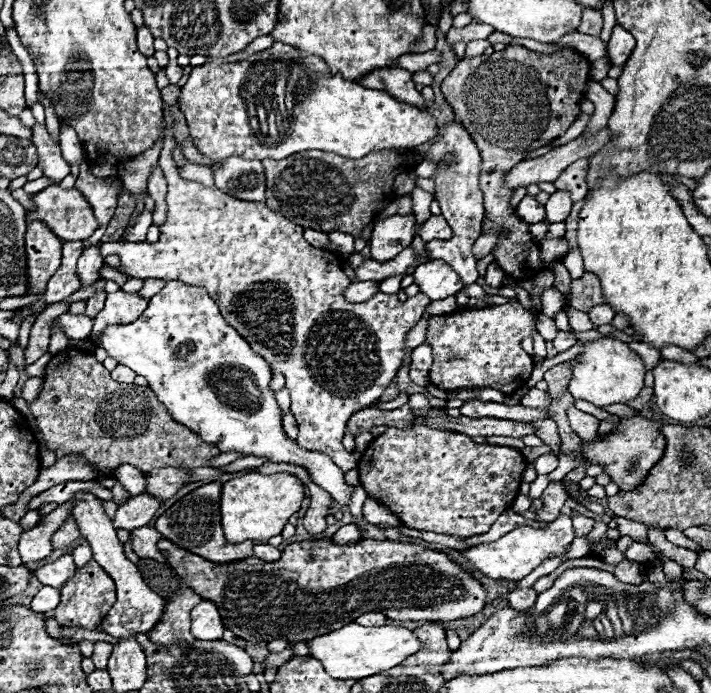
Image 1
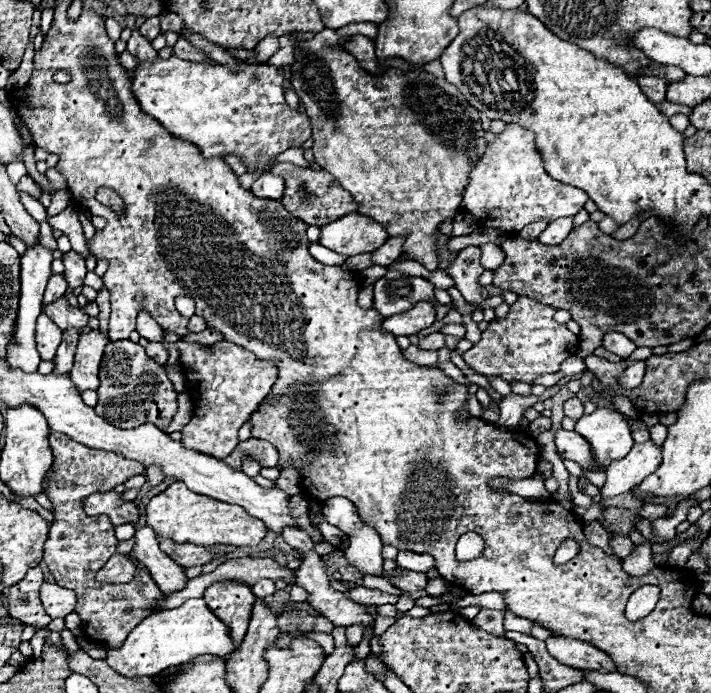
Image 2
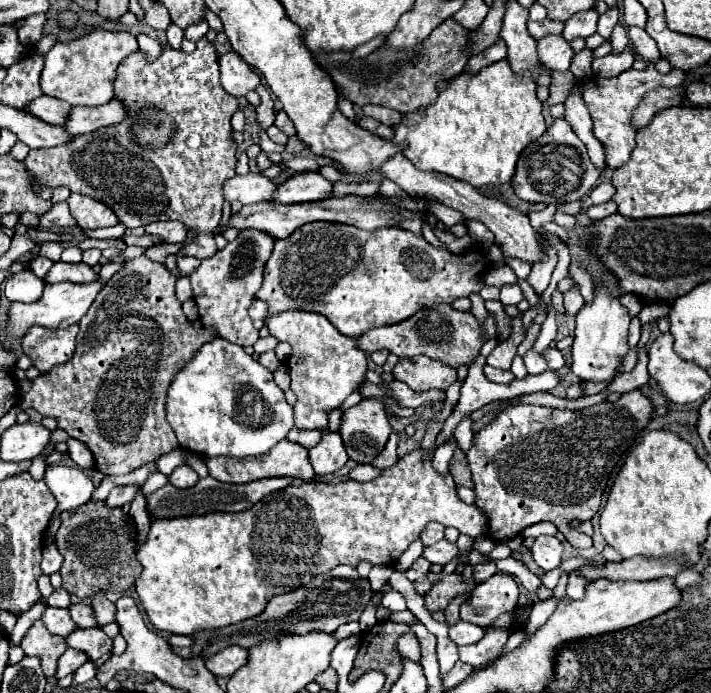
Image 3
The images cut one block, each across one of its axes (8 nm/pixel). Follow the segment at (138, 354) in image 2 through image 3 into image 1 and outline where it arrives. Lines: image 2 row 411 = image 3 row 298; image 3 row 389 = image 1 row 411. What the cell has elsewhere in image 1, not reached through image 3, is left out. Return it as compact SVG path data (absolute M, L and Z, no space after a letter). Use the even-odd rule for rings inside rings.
M66 348L48 362L44 388L40 396L28 404L32 416L38 422L38 440L42 446L52 450L56 458L78 454L86 458L86 462L98 472L114 472L120 464L132 464L144 474L164 466L198 468L208 466L210 460L220 454L216 446L204 444L204 440L200 440L200 436L196 436L190 428L184 428L184 424L176 424L176 420L172 420L164 404L160 404L160 400L150 388L136 384L120 384L112 380L110 372L102 366L102 362L98 362L92 354L86 356L86 352L78 348Z

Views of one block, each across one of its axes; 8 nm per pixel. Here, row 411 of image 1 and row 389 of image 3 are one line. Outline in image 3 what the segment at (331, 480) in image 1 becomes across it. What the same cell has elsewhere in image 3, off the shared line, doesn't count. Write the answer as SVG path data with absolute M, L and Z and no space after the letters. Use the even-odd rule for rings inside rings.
M216 338L202 344L200 350L192 356L192 360L186 362L180 372L176 372L168 388L166 420L184 450L208 458L264 456L272 450L276 442L284 440L288 430L294 426L292 406L288 406L284 392L276 386L272 374L264 366L260 366L252 356L248 356L242 346L236 346L224 338Z

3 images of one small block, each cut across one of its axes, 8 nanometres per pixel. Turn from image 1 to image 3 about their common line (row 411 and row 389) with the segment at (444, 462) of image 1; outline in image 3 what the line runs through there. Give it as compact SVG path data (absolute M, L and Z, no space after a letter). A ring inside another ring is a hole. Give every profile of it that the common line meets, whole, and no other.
M426 356L400 358L400 364L394 368L392 374L396 380L408 384L412 390L448 388L456 382L456 370Z

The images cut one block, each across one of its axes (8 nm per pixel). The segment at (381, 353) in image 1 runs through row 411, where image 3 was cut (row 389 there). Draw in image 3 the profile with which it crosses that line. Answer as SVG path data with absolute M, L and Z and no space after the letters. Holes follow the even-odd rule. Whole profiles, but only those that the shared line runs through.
M288 310L278 312L264 320L270 334L278 338L280 342L288 342L292 346L292 354L286 360L292 384L290 390L296 394L296 406L294 406L294 426L306 428L306 430L328 430L328 414L342 406L342 402L352 394L358 392L358 388L366 382L366 370L368 370L368 354L358 346L358 338L342 336L326 316L318 312L306 312L306 310Z

